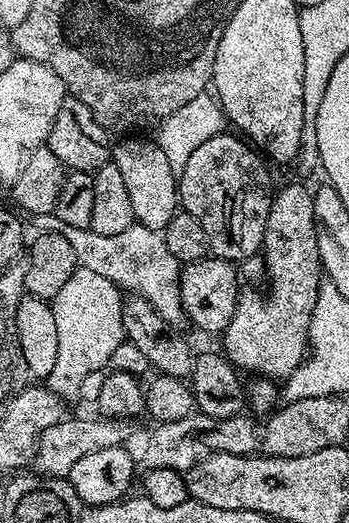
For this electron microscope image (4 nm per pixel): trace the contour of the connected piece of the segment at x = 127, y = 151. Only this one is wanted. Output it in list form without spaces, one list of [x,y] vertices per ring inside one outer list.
[[[128,136],[113,145],[111,163],[121,171],[126,190],[130,197],[130,206],[134,210],[135,221],[162,232],[179,207],[178,174],[170,166],[170,160],[160,144],[155,140]]]

